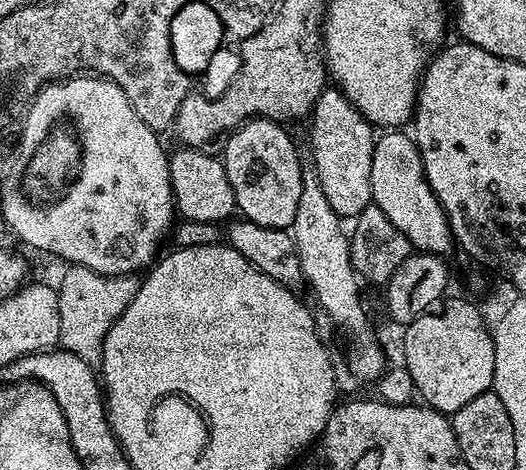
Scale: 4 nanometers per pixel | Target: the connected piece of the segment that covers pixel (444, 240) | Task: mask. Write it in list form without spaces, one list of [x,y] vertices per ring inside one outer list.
[[[383,132],[375,139],[373,168],[369,172],[372,203],[389,216],[393,228],[405,232],[416,251],[447,256],[453,250],[451,224],[433,188],[429,188],[414,137],[403,133],[407,132]]]

